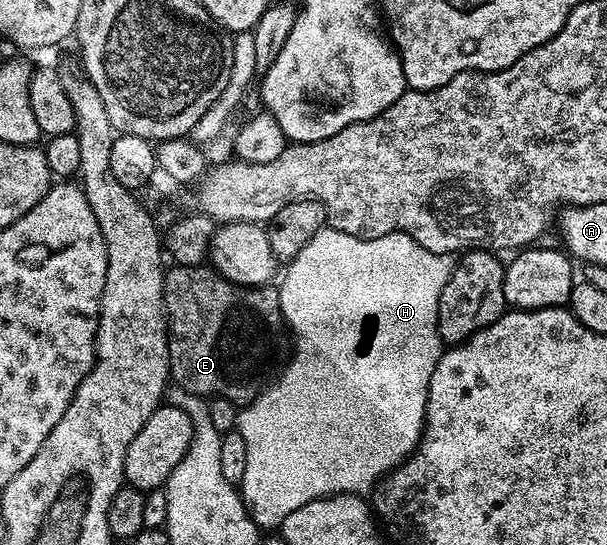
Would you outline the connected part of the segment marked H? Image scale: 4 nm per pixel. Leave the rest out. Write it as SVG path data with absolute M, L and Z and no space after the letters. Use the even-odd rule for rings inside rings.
M331 228L320 230L318 236L314 236L314 240L310 240L310 244L306 244L306 248L302 248L302 252L298 252L298 256L287 263L285 270L288 271L285 272L284 279L283 274L279 279L278 289L280 311L284 314L289 331L294 335L294 353L279 377L236 415L236 430L248 447L248 467L238 489L248 514L257 527L279 528L286 516L294 512L294 508L302 508L302 504L310 504L310 500L315 498L327 498L329 494L360 494L363 486L371 487L377 480L395 470L420 445L420 435L424 433L430 376L434 376L434 368L438 368L442 353L440 333L436 327L438 304L442 300L442 288L446 288L446 280L450 280L456 264L457 259L453 255L430 252L430 248L422 248L418 240L403 232L366 238Z

